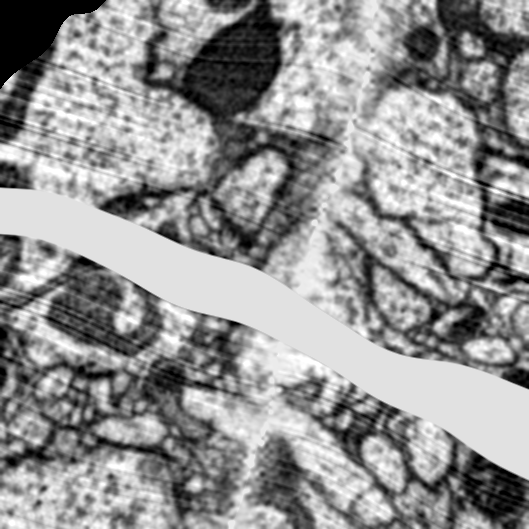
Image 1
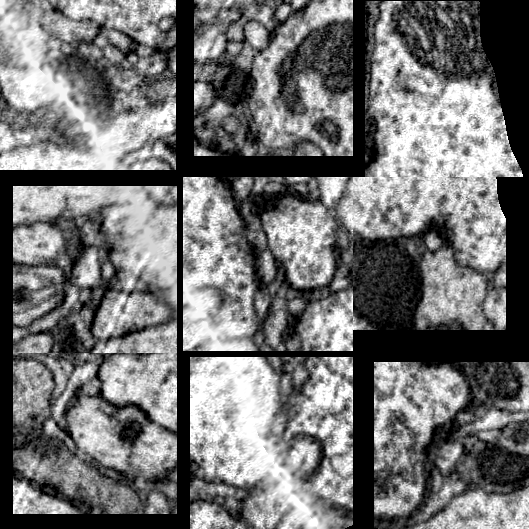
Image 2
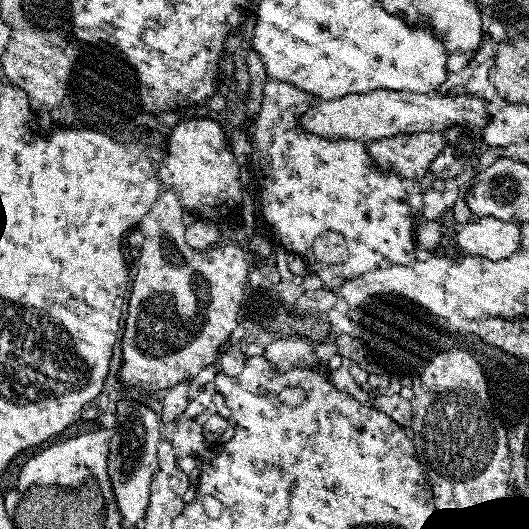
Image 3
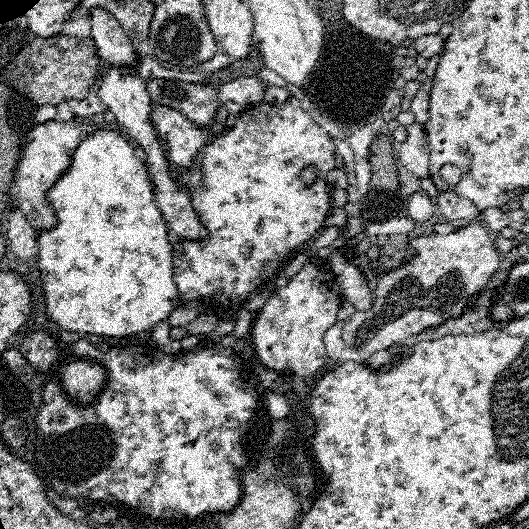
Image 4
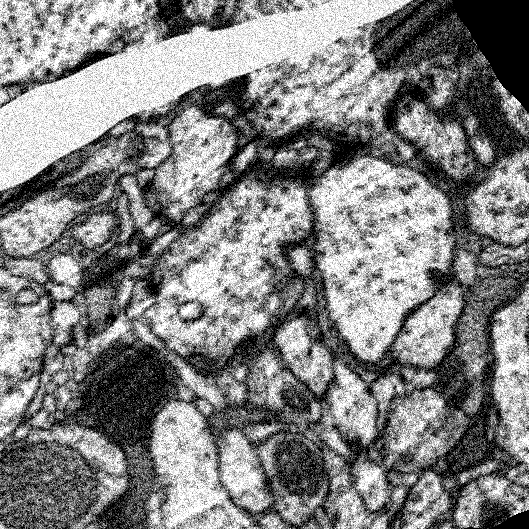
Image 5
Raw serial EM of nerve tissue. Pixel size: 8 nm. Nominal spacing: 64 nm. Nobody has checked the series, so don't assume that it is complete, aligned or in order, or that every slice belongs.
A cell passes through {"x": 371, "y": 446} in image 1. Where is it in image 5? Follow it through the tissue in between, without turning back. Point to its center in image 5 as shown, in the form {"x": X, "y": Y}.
{"x": 243, "y": 476}

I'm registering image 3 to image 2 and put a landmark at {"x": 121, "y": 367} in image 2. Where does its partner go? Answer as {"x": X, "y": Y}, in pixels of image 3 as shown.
{"x": 417, "y": 78}

